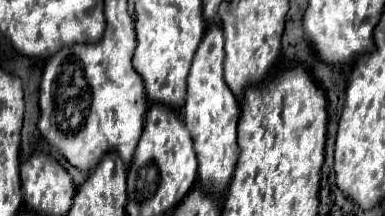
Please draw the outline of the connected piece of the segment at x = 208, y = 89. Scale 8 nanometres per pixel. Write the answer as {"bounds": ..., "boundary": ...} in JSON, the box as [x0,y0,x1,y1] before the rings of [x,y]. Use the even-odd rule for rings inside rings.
{"bounds":[183,26,241,196],"boundary":[[[211,26],[195,52],[193,66],[187,76],[187,96],[183,106],[183,120],[191,132],[199,160],[199,182],[205,190],[215,190],[221,196],[229,186],[239,156],[237,122],[241,114],[237,96],[233,96],[223,80],[223,56],[223,32],[219,26]]]}

